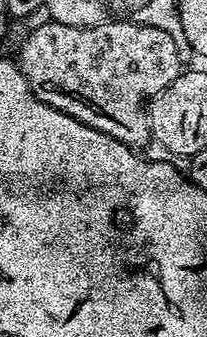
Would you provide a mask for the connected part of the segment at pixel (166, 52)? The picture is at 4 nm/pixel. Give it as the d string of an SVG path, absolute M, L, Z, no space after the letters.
M129 20L90 28L44 22L22 42L19 63L39 102L141 150L151 140L148 103L181 75L183 57L163 30Z

